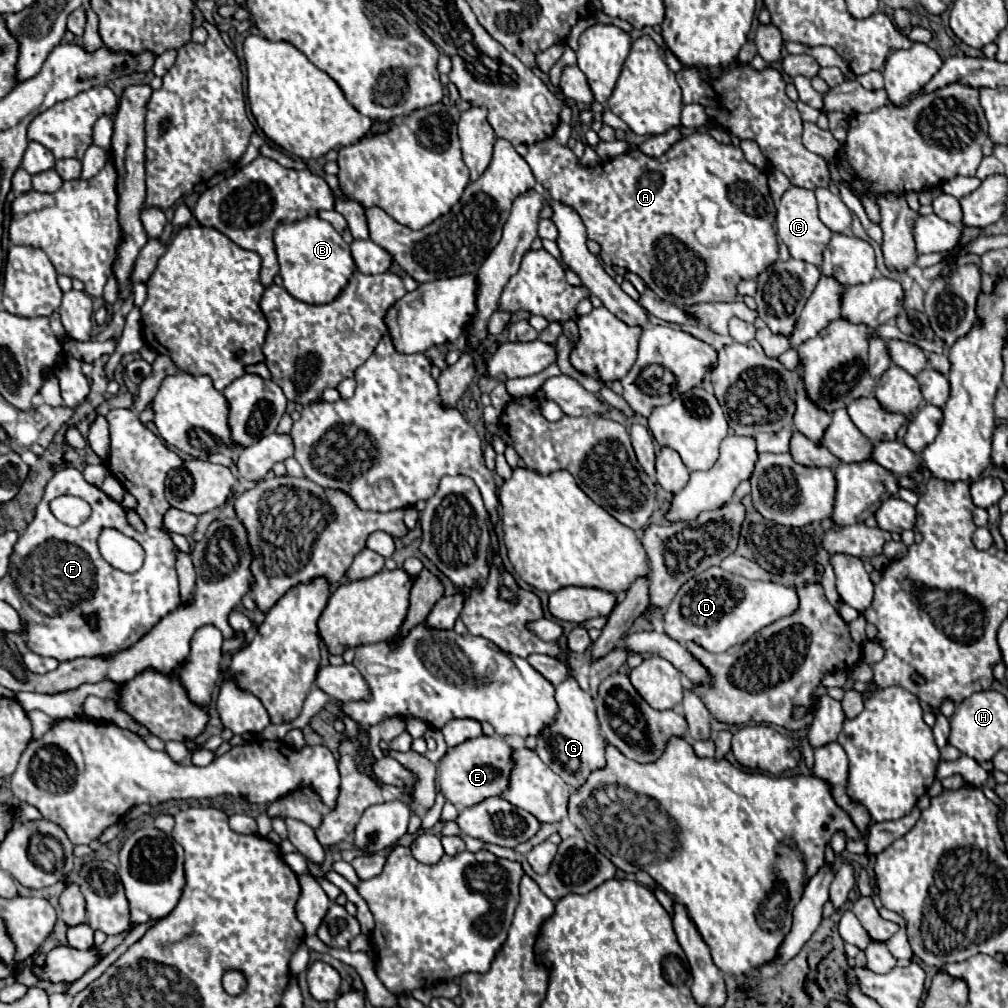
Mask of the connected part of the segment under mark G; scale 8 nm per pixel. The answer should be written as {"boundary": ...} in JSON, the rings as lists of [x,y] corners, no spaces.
{"boundary":[[[570,677],[568,681],[556,687],[556,701],[558,701],[560,713],[556,721],[536,737],[538,741],[536,753],[568,785],[572,785],[574,789],[580,789],[592,771],[606,767],[604,751],[608,743],[606,743],[606,737],[600,733],[594,699],[590,697],[590,693],[580,689],[574,677]]]}

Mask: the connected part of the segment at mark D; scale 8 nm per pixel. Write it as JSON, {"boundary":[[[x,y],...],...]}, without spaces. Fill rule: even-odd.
{"boundary":[[[720,567],[688,579],[664,611],[664,633],[678,643],[694,641],[710,653],[722,653],[732,645],[740,645],[750,639],[760,627],[774,623],[776,619],[790,615],[798,607],[796,591],[772,581],[750,581],[740,575],[732,575]]]}

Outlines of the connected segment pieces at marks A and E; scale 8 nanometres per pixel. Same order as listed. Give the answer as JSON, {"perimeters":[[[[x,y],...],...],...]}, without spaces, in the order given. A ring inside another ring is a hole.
{"perimeters":[[[[692,133],[680,139],[680,143],[672,145],[660,159],[646,157],[634,149],[596,167],[584,167],[570,147],[564,147],[554,139],[544,139],[530,145],[524,159],[530,165],[536,181],[544,185],[550,197],[572,207],[580,215],[588,231],[588,239],[600,245],[600,259],[604,265],[626,267],[628,271],[640,275],[648,289],[666,303],[696,305],[734,301],[736,285],[742,279],[756,279],[778,259],[778,239],[772,227],[776,207],[768,191],[766,171],[748,163],[740,147],[722,145],[708,133]],[[702,199],[712,199],[720,205],[718,225],[742,223],[742,235],[738,239],[724,239],[718,245],[700,245],[696,239],[696,229],[702,225],[702,217],[696,205]]],[[[480,735],[476,739],[468,739],[462,745],[450,749],[446,757],[440,761],[438,787],[446,795],[450,803],[458,809],[466,809],[478,805],[488,797],[500,797],[508,789],[508,779],[512,773],[512,747],[496,737]]]]}

